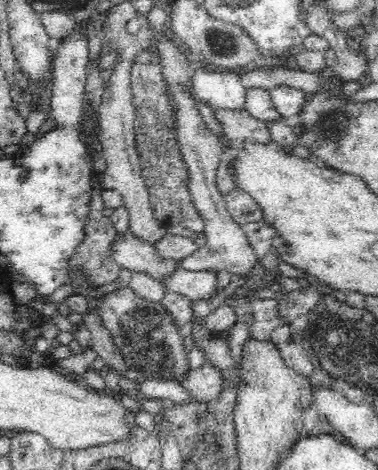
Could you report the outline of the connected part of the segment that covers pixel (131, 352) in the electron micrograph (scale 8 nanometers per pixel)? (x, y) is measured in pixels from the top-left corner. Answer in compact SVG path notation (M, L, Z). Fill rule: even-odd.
M125 286L101 296L97 310L129 368L144 375L145 380L168 380L180 384L188 379L192 368L188 365L181 327L176 325L162 302L147 301Z

